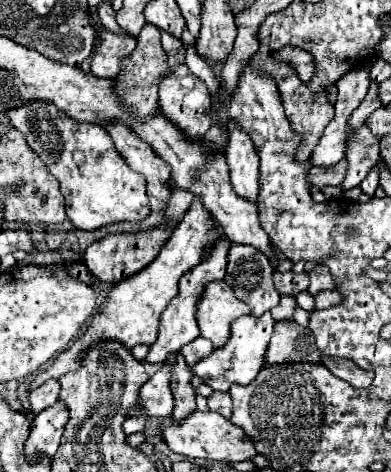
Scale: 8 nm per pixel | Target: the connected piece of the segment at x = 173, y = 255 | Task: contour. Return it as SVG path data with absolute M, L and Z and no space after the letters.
M194 199L188 213L174 229L172 237L160 249L158 257L150 265L146 265L146 269L142 269L140 273L134 273L132 277L128 277L112 287L106 303L92 317L90 327L74 341L74 345L70 345L66 351L62 351L56 357L56 361L50 365L50 377L60 379L64 373L76 371L80 367L80 359L82 359L84 349L88 349L92 343L96 343L100 339L116 339L130 349L134 345L140 345L140 343L152 345L156 341L158 321L160 321L162 311L178 295L180 277L188 269L192 269L196 263L202 261L204 249L208 249L208 245L214 245L216 239L220 239L220 235L216 231L216 225L214 225L210 213L204 209L204 205L200 205L200 199Z

